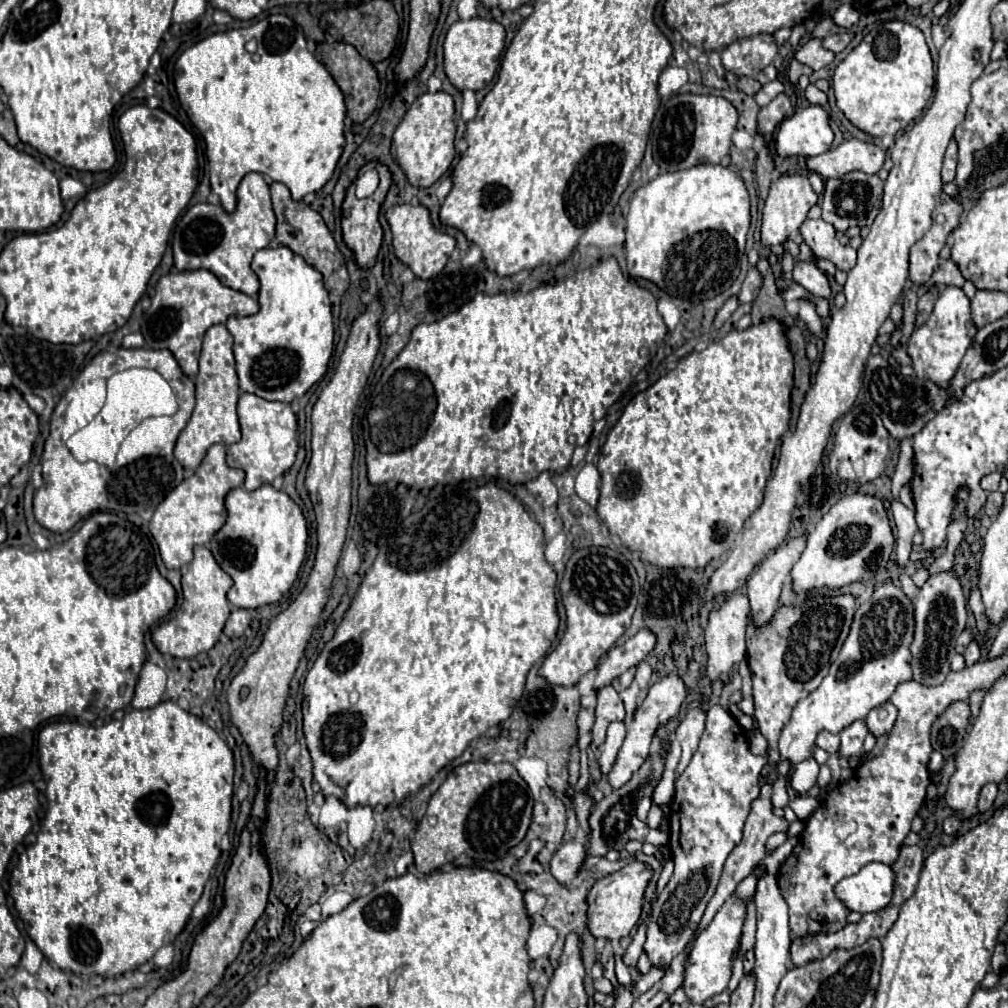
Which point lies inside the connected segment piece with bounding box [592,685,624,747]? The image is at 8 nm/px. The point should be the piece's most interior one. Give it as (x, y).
(610, 708)

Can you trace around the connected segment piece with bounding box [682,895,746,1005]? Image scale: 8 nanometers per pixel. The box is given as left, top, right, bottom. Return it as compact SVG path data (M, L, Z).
M732 895L722 905L722 909L714 915L710 925L696 935L696 941L684 963L686 971L684 971L684 983L682 983L682 989L690 1003L702 1005L706 999L722 993L728 987L728 981L732 975L732 951L736 949L738 937L742 933L744 917L746 917L746 905Z

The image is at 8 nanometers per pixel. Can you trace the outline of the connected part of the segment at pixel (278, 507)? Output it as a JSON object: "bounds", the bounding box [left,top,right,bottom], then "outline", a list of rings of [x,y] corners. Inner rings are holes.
{"bounds":[210,483,308,609],"outline":[[[270,483],[254,491],[236,487],[226,495],[228,519],[212,537],[210,551],[218,565],[232,577],[234,585],[228,591],[232,607],[258,609],[280,601],[298,577],[300,565],[306,557],[308,529],[300,507]]]}

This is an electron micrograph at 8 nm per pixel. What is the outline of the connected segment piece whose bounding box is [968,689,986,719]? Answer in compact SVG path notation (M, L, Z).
M978 689L978 691L972 691L972 693L970 693L968 705L970 705L970 711L972 711L972 719L974 719L974 717L978 717L978 711L980 711L980 705L982 705L984 695L986 695L986 691L984 691L984 689Z

